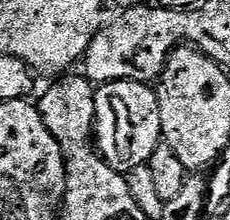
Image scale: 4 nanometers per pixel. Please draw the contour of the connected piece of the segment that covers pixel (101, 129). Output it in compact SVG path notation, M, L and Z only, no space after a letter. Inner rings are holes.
M117 80L102 84L96 92L95 139L98 151L119 174L147 165L161 143L160 106L155 89L145 82Z

